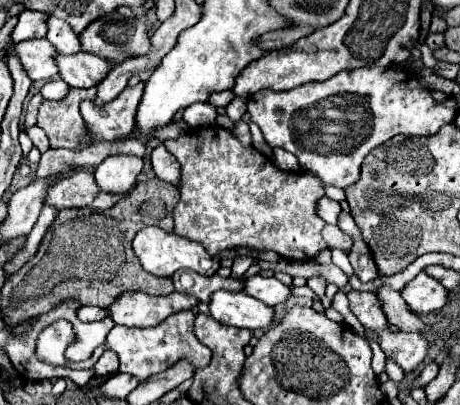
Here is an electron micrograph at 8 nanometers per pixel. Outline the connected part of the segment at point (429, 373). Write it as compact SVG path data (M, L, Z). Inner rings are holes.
M429 364L427 368L423 368L423 372L419 374L419 378L415 380L415 384L413 384L413 388L417 388L417 386L425 386L425 384L429 384L435 376L437 376L437 372L439 372L439 366L437 364Z

